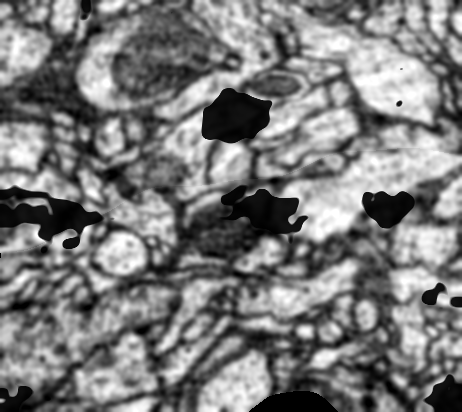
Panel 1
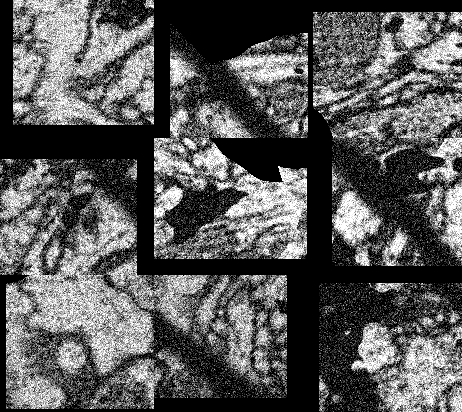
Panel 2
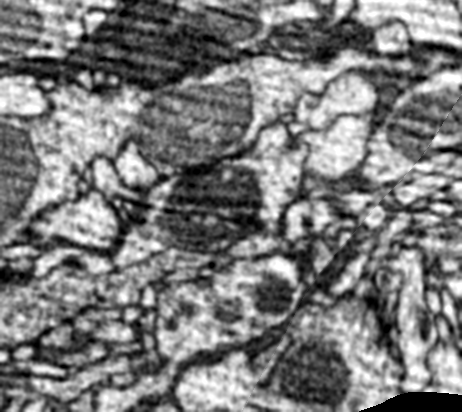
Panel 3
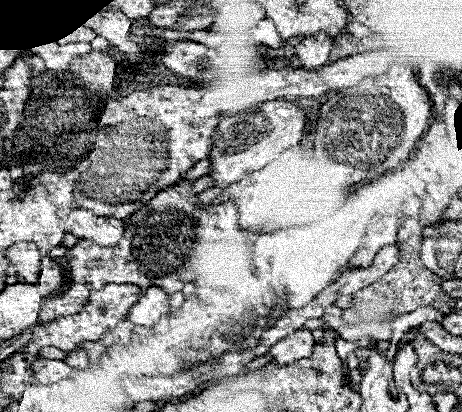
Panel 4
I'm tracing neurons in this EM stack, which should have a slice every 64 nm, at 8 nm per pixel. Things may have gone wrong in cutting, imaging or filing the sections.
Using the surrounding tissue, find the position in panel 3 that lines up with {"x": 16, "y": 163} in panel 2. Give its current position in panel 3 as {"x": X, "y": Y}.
{"x": 142, "y": 223}

